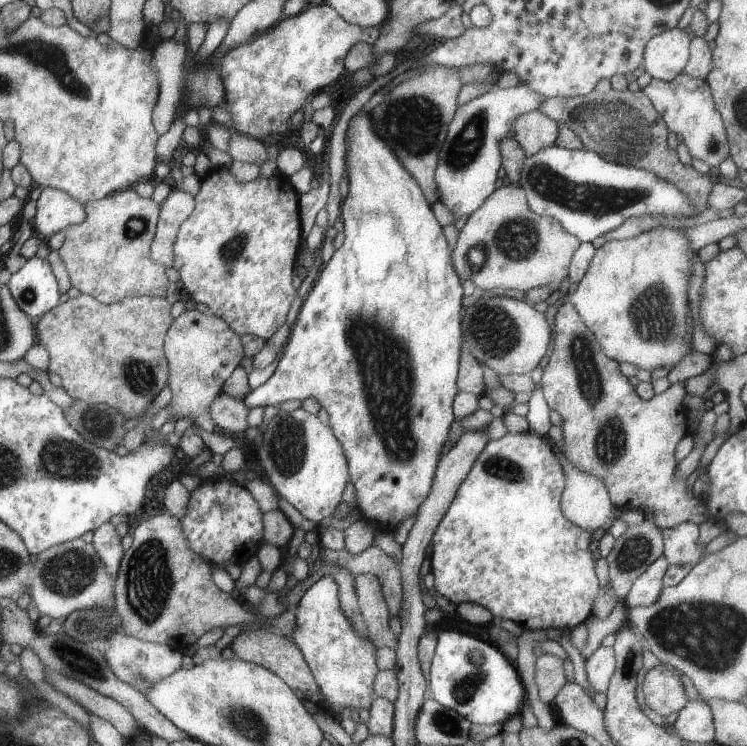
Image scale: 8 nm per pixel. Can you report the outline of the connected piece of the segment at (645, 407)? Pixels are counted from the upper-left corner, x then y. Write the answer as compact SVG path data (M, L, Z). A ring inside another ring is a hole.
M570 302L560 303L559 307L554 321L553 330L556 334L552 342L552 354L542 365L544 374L540 386L549 408L558 412L564 421L562 428L565 448L561 457L566 456L568 462L576 464L576 468L582 472L604 480L615 508L626 508L628 504L636 503L638 508L651 509L654 524L660 529L672 528L685 521L698 526L706 523L711 519L710 512L703 501L692 496L686 478L678 476L678 462L675 458L676 444L688 434L688 411L682 404L687 394L685 381L672 384L656 399L640 399L637 388L629 384L628 376L618 370L620 362L604 354L594 332L580 318L576 308Z

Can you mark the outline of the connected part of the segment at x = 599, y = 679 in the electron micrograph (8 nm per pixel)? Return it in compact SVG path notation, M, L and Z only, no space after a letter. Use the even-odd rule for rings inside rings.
M600 646L586 659L588 682L596 693L606 693L616 671L615 651L612 647Z

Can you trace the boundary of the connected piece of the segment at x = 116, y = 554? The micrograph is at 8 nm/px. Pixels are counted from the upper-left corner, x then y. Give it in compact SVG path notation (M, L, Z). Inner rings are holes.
M106 522L104 525L98 526L93 533L92 544L103 560L104 570L107 570L110 578L116 581L123 563L123 547L116 526Z

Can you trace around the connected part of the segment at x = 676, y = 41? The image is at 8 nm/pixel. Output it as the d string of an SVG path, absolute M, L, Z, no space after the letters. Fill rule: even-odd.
M678 26L654 36L644 52L644 69L652 79L674 80L690 61L691 39L687 30Z

